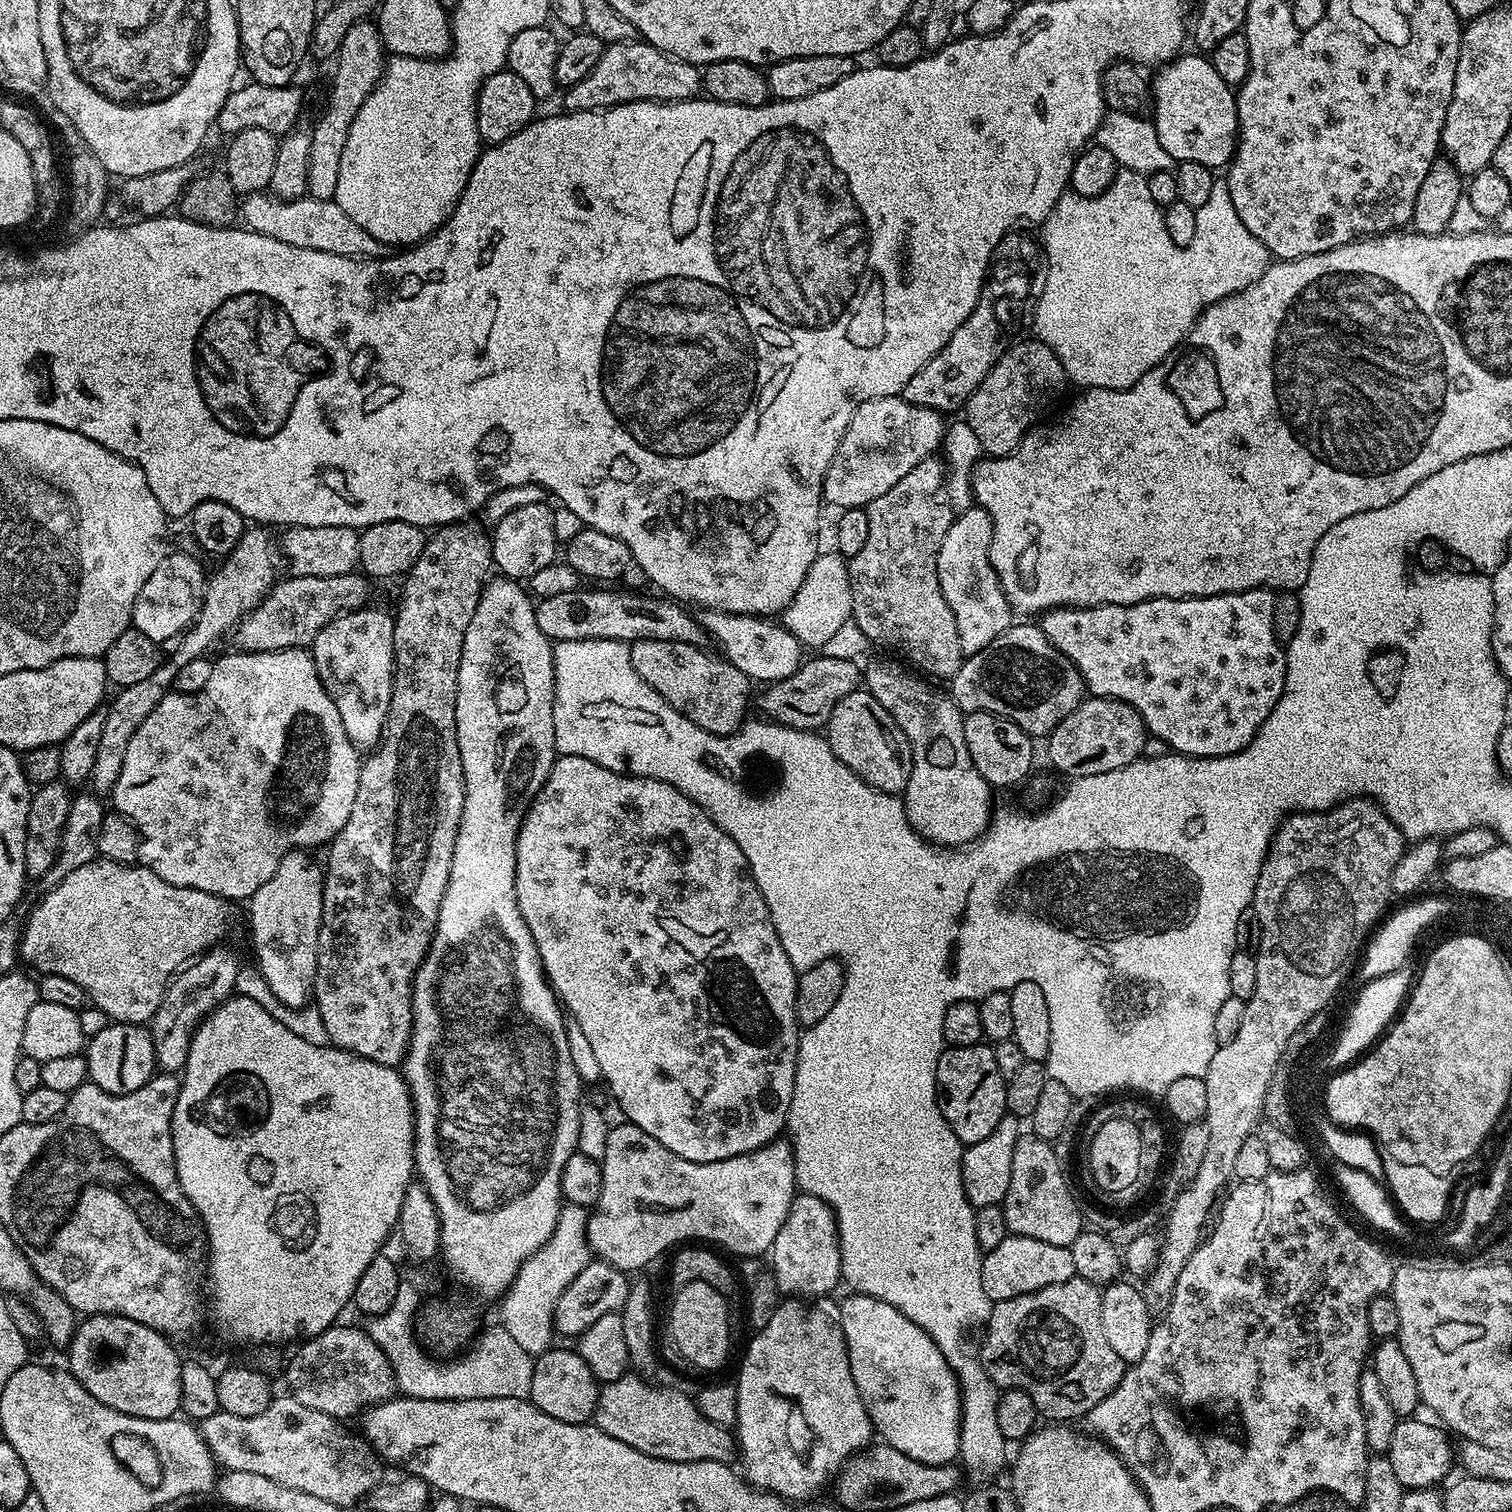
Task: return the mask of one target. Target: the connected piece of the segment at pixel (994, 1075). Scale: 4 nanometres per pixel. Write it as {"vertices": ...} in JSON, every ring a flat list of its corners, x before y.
{"vertices":[[981,1042,974,1046,945,1047,936,1063,936,1098,940,1101,940,1112,946,1118,950,1130,960,1143,967,1146,982,1142,998,1126,1008,1112,1006,1086,1008,1081,998,1070,994,1058,994,1047]]}

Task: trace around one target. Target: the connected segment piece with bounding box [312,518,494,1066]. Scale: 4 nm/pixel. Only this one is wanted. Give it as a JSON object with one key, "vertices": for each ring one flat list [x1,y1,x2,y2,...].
{"vertices":[[465,518,455,524,437,527,425,539,424,549,403,577,404,593,400,596,400,605,394,611,394,662,392,663,392,697,390,710,384,723,384,734,376,745,372,756,360,765,358,778,358,794,354,794,354,810,350,810,350,818,346,818,346,826,330,842,328,852,328,868,323,869,324,897,322,898,322,918,318,934,318,954,316,955,316,979,312,981,314,1007,322,1014,322,1022,326,1026,329,1041,335,1047,352,1052,367,1060,379,1064,396,1066,403,1061,408,1047,408,1038,412,1034,412,978,416,974,424,956,428,953,428,945,432,943,432,929,436,927,436,915,444,897,450,874,450,862,454,854,456,831,460,825,460,815,464,805,464,771,458,750,456,737,456,682,458,666,462,656,462,642,466,638,466,626,470,626,470,618,476,612,476,602,480,589,484,587,493,571,492,538,483,532,471,519]]}

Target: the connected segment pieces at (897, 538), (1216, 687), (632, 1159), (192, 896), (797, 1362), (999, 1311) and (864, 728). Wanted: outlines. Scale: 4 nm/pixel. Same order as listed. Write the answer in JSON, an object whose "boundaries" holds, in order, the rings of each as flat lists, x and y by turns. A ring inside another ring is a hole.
{"boundaries":[[[930,455,918,462,918,466,914,466,914,470,906,474,906,478,890,486,890,490,886,490,882,498,874,498,874,502,867,504,866,511,870,518,866,542,859,554,854,554,848,560,848,581,852,591,851,619,856,621,864,637,873,645,881,644,882,647,897,652,892,653,897,657,905,656,900,658,907,661,913,669,921,668,916,670,925,677,937,676,944,682,951,681,960,669,962,653,954,614,950,606,946,606,946,598,942,598,942,590,938,586,938,550,954,519,952,508,948,505,945,461]],[[1255,588,1245,592,1231,592,1221,596,1189,596,1186,600,1144,600,1140,604,1103,604,1097,608,1053,608,1050,612,1045,612,1039,617,1038,627,1044,632,1045,638,1058,649,1080,672,1084,680,1085,689,1093,696,1111,696,1113,700,1121,700,1138,710,1138,714,1144,719,1144,727,1153,736,1157,736,1168,744,1173,753,1182,756,1229,756,1235,752,1240,752,1256,737,1256,732,1266,722,1270,710,1274,710,1276,703,1280,701,1280,695,1284,689,1284,679,1286,678,1286,666,1284,665,1285,649,1279,640,1276,639,1275,626,1272,624,1272,615,1276,610,1277,597,1267,588]],[[627,1122,619,1123,613,1123,608,1129,605,1156,602,1161,602,1194,600,1195,599,1202,591,1209,588,1217,588,1247,592,1249,597,1257,607,1260,615,1268,622,1269,625,1274,632,1274,635,1268,644,1268,655,1256,662,1255,671,1244,677,1243,676,1245,679,1245,681,1242,711,1242,713,1245,721,1244,721,1246,716,1246,719,1246,721,1249,729,1248,732,1252,741,1252,744,1256,752,1256,755,1252,767,1253,771,1249,774,1238,782,1226,782,1222,788,1216,788,1211,792,1205,792,1197,797,1195,798,1192,792,1145,787,1139,777,1138,771,1144,764,1144,758,1150,743,1152,734,1158,699,1164,698,1162,684,1160,682,1157,674,1155,670,1150,666,1150,666,1146,662,1146,662,1142,658,1142,658,1138,650,1138,650,1134,646,1134,646,1130,642,1130,638,1126]],[[103,858,86,862,86,866,78,866,78,870,74,870,70,874,66,874,66,878,62,878,62,882,58,887,45,891,43,895,44,901,29,914,28,925,25,923,22,928,18,952,22,957,23,963,25,960,30,967,37,968,37,973,58,974,62,978,70,978,70,982,78,982,78,986,82,986,85,997,95,1007,101,1008,107,1014,109,1021,121,1024,147,1025,151,1021,153,1014,158,1010,158,1006,164,997,164,992,177,973,193,958,207,952,210,948,217,947,223,941,220,939,227,934,228,919,232,916,231,910,228,909,231,908,229,901,220,896,215,896,202,890,194,890,193,888,174,886,170,882,162,882,162,878,158,878,158,874,154,874,149,868,143,866,119,864,113,860]],[[800,1298,785,1299,774,1310,770,1322,766,1322,766,1326,759,1329,755,1335,744,1352,744,1361,740,1364,740,1377,735,1377,734,1380,738,1398,738,1414,734,1425,734,1435,738,1441,738,1460,739,1463,744,1463,743,1475,753,1488,773,1492,775,1496,782,1496,789,1502,808,1502,815,1497,812,1495,827,1480,829,1483,833,1479,834,1473,849,1456,869,1447,874,1440,872,1419,869,1418,866,1406,858,1394,858,1386,854,1386,854,1374,850,1370,848,1347,840,1321,839,1303,835,1299,832,1301,832,1298,816,1298,811,1302,805,1302]],[[1074,1275,1066,1282,1058,1282,1058,1286,1046,1286,1042,1290,1034,1290,1030,1294,1022,1294,1018,1298,1010,1298,1009,1300,997,1300,991,1305,990,1311,987,1313,988,1333,984,1336,984,1345,978,1351,978,1359,980,1365,984,1368,984,1373,989,1380,996,1385,997,1389,1017,1388,1026,1394,1030,1394,1030,1398,1034,1398,1034,1406,1037,1413,1041,1417,1049,1416,1052,1422,1076,1422,1079,1418,1087,1417,1094,1406,1098,1406,1098,1402,1102,1402,1102,1398,1106,1398,1117,1388,1122,1382,1126,1366,1122,1362,1122,1358,1118,1358,1118,1354,1114,1354,1110,1341,1107,1340,1105,1332,1102,1330,1102,1292,1099,1287,1090,1282,1086,1282,1081,1276]],[[866,690,846,694,828,716,826,739,837,758,858,778,879,792,903,793,912,769,912,751,906,734,897,728,894,718]]]}

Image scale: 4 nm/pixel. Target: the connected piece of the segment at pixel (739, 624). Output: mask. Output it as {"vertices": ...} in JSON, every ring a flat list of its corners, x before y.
{"vertices":[[701,609,696,617,705,633,716,640,723,657,742,670,751,681,776,683,796,673,803,663,803,645,779,623,763,617,734,615,712,609]]}

